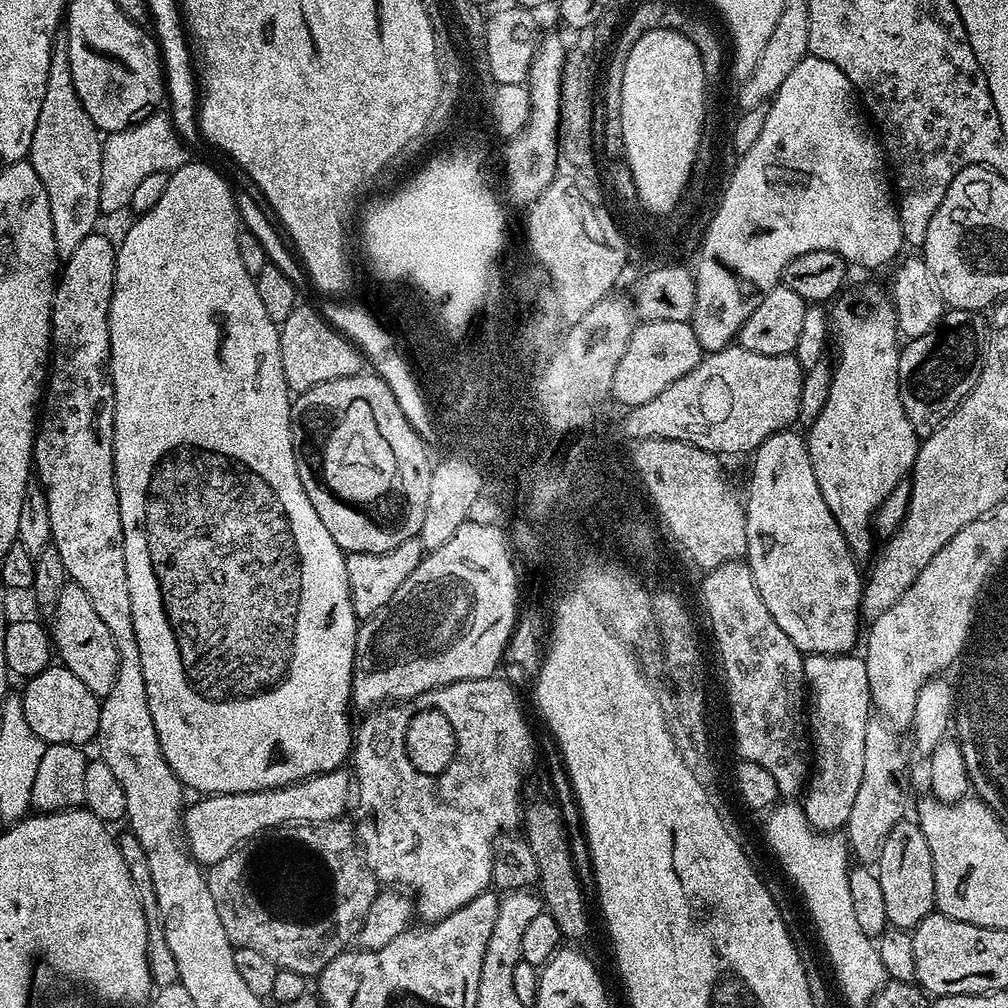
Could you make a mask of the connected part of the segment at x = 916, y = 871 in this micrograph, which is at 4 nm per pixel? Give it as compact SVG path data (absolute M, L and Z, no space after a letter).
M915 819L899 820L890 830L874 871L878 882L882 882L882 898L886 901L886 918L891 927L912 930L932 915L936 908L936 895L930 845Z

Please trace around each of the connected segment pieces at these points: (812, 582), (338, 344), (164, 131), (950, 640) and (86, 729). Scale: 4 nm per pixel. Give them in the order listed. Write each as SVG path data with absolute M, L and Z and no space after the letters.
M795 430L776 432L760 444L751 457L752 477L748 480L748 501L743 501L746 526L746 563L770 618L782 626L782 634L794 642L802 654L848 654L856 644L856 631L862 621L862 575L848 550L832 511L822 498L814 466L810 462L805 437Z
M298 306L279 329L282 374L286 374L286 382L293 393L310 390L322 380L342 378L355 369L352 367L356 364L356 352L343 336L345 333L335 332L314 309Z
M153 111L140 121L123 128L122 131L107 133L101 143L102 182L100 183L99 206L103 215L127 209L138 183L147 174L173 172L189 163L187 145L178 135L171 117L165 112Z
M980 524L980 528L958 530L958 534L954 534L946 546L926 562L912 585L882 615L869 623L872 625L868 628L868 649L862 652L862 657L871 707L880 711L877 713L893 729L907 729L911 725L918 690L922 690L928 672L950 666L956 648L960 648L960 640L964 640L972 588L976 588L980 544L984 544L984 524Z
M49 666L31 677L22 693L26 722L34 730L37 741L49 744L83 746L97 739L100 700L72 671L63 666Z

